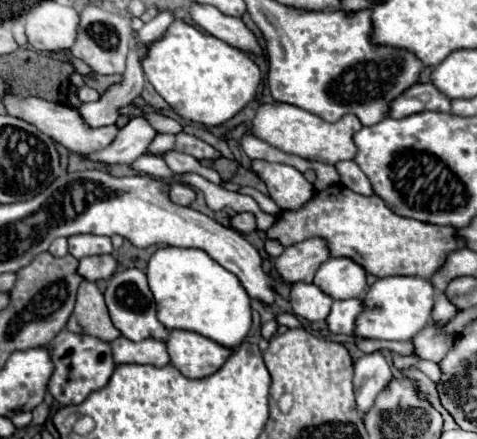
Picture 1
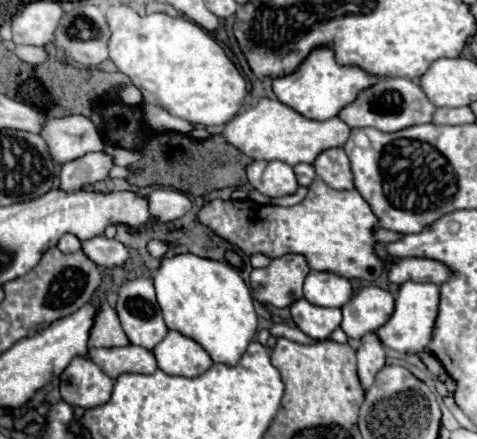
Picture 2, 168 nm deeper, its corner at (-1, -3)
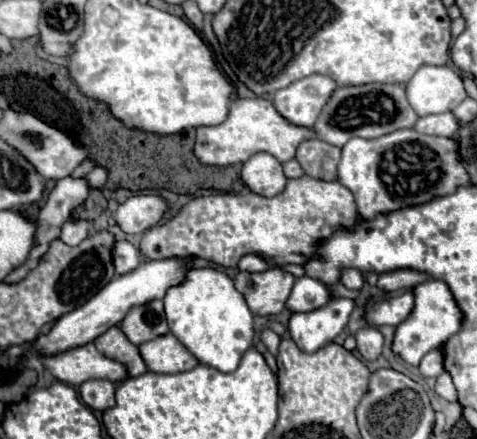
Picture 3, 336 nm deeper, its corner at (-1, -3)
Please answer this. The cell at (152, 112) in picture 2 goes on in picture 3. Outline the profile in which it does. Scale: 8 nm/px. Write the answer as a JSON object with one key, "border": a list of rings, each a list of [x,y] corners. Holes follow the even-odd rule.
{"border":[[[236,98],[232,100],[228,118],[222,124],[198,128],[194,156],[200,160],[200,164],[206,166],[230,166],[230,164],[246,162],[256,152],[268,152],[280,162],[286,162],[294,158],[294,152],[300,146],[300,142],[312,136],[314,134],[310,128],[300,128],[286,122],[276,112],[272,102],[264,98]]]}

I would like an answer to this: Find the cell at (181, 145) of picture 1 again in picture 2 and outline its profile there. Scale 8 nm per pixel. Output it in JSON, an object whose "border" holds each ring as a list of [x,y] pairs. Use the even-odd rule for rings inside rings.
{"border":[[[254,160],[246,166],[246,174],[252,188],[270,198],[290,196],[298,190],[298,180],[292,166],[276,160]]]}

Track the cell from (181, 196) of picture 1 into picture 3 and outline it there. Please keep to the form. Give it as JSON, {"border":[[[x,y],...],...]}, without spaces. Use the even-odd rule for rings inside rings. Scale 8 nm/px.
{"border":[[[132,196],[118,206],[114,212],[116,224],[126,234],[138,234],[158,224],[166,212],[168,204],[160,196]]]}

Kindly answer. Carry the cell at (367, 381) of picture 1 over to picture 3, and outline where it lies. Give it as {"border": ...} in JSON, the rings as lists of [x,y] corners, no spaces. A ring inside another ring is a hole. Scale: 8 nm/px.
{"border":[[[368,326],[368,328],[362,328],[354,334],[356,338],[356,346],[358,346],[358,352],[362,354],[364,360],[368,362],[374,362],[380,352],[382,352],[382,344],[384,344],[384,338],[382,334],[378,332],[378,328],[374,326]]]}

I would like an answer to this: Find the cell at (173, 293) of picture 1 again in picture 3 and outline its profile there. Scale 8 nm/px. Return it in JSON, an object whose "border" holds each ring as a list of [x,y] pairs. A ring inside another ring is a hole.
{"border":[[[212,268],[190,270],[184,284],[166,292],[164,308],[170,332],[204,366],[216,368],[218,372],[234,372],[244,352],[252,348],[254,316],[248,310],[244,296],[224,272]]]}

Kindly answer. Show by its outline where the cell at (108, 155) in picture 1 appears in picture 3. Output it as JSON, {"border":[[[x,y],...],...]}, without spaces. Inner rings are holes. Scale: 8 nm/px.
{"border":[[[66,176],[66,178],[62,178],[62,180],[56,182],[54,190],[52,190],[50,196],[48,196],[46,206],[44,206],[44,208],[40,210],[40,214],[38,214],[38,220],[36,220],[36,236],[34,236],[34,244],[32,244],[32,250],[30,250],[26,262],[24,262],[22,266],[14,268],[14,270],[8,274],[8,276],[4,278],[4,284],[16,284],[18,280],[26,278],[26,274],[28,274],[32,268],[36,268],[36,266],[40,264],[40,260],[42,260],[44,254],[48,252],[50,242],[56,240],[56,238],[60,238],[60,228],[62,228],[62,224],[64,224],[66,220],[70,220],[72,210],[74,210],[76,206],[80,206],[80,204],[86,200],[88,192],[90,192],[90,190],[88,190],[88,184],[86,184],[86,180],[82,180],[82,178],[70,178],[70,176]]]}

